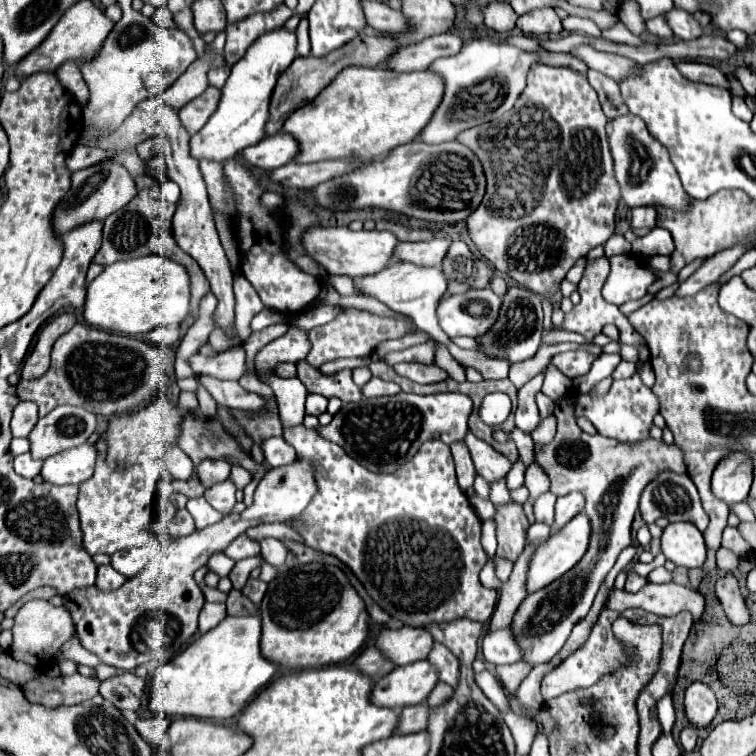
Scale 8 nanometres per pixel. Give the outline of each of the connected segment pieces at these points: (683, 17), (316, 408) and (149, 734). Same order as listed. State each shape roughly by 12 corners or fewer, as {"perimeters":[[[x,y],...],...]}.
{"perimeters":[[[679,8],[665,14],[669,28],[681,40],[703,34],[695,18]],[[307,396],[307,414],[319,416],[327,410],[327,398]],[[163,716],[139,718],[137,732],[153,748],[169,746],[169,720]]]}

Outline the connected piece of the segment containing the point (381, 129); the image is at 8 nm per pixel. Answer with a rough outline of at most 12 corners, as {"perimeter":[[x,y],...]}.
{"perimeter":[[351,66],[283,124],[295,162],[377,160],[443,98],[429,72]]}

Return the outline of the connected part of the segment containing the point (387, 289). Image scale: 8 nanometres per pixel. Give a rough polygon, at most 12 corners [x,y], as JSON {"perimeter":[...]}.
{"perimeter":[[391,262],[353,278],[359,294],[407,314],[451,344],[435,320],[447,284],[439,266]]}

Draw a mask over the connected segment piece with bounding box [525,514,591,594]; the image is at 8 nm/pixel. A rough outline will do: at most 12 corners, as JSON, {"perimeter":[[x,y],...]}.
{"perimeter":[[577,514],[537,546],[527,594],[545,588],[587,552],[591,524]]}

